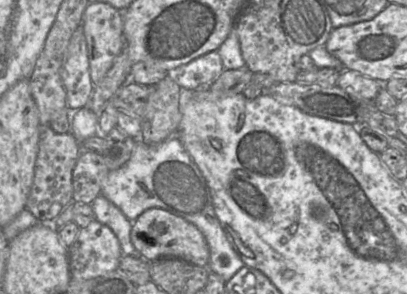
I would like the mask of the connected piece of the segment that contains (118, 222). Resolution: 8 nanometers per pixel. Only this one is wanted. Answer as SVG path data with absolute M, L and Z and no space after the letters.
M102 194L98 195L90 205L95 220L108 226L118 238L123 255L140 257L130 237L133 221L129 220L117 206Z

